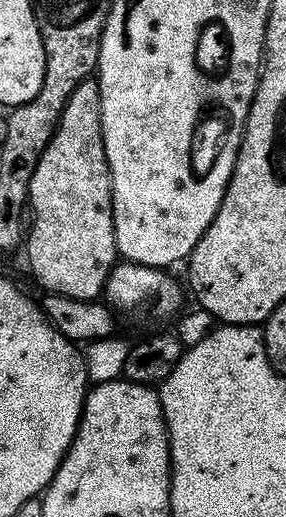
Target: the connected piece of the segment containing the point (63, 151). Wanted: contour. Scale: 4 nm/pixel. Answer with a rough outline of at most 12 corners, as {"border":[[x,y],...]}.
{"border":[[98,79],[33,170],[27,264],[95,302],[117,263]]}

